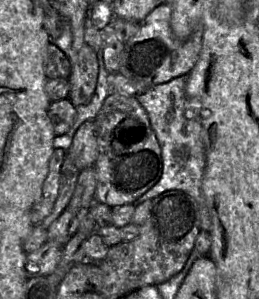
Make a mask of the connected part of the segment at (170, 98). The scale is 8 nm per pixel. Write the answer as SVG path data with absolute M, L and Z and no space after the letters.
M179 76L145 90L136 96L137 101L148 115L161 148L162 174L158 182L133 204L137 206L169 190L181 190L192 199L199 211L200 230L209 231L210 233L212 221L202 192L202 179L206 165L202 127L200 120L186 118L186 103L188 101L185 91L186 80L187 76Z

